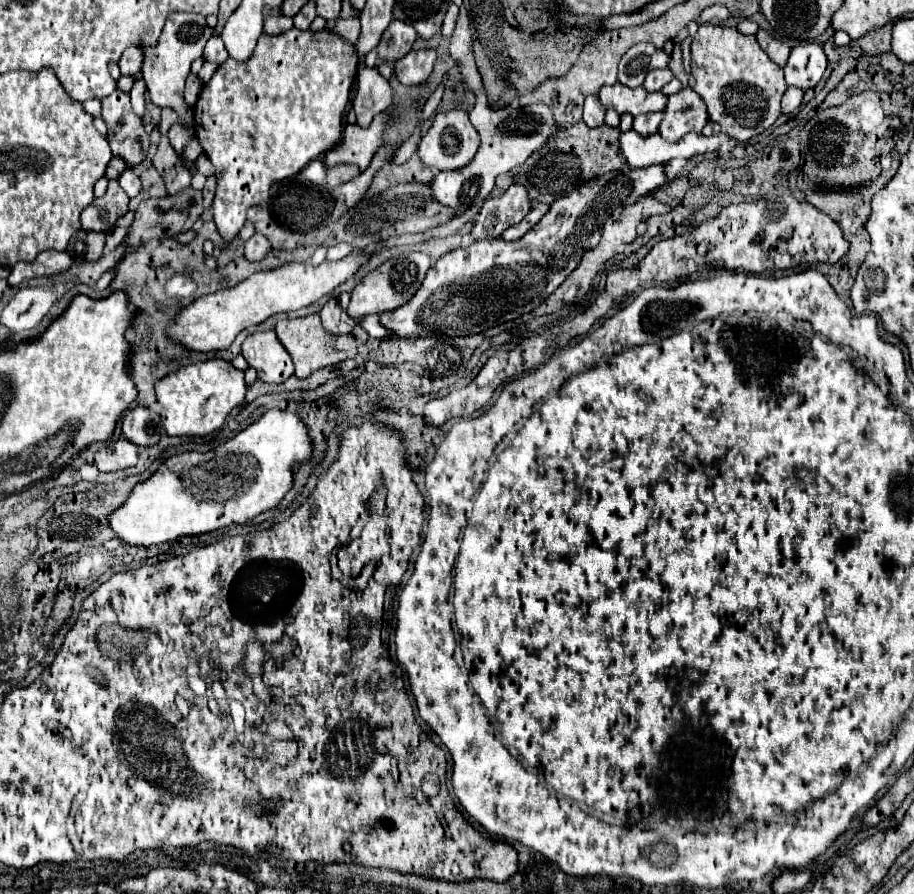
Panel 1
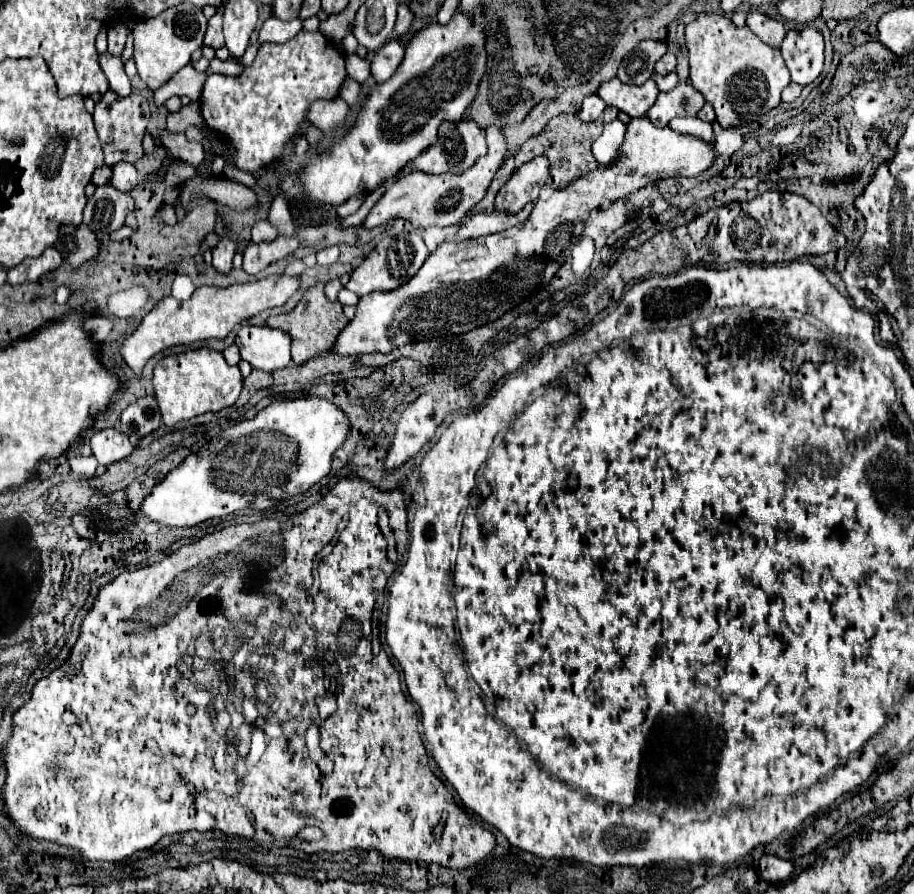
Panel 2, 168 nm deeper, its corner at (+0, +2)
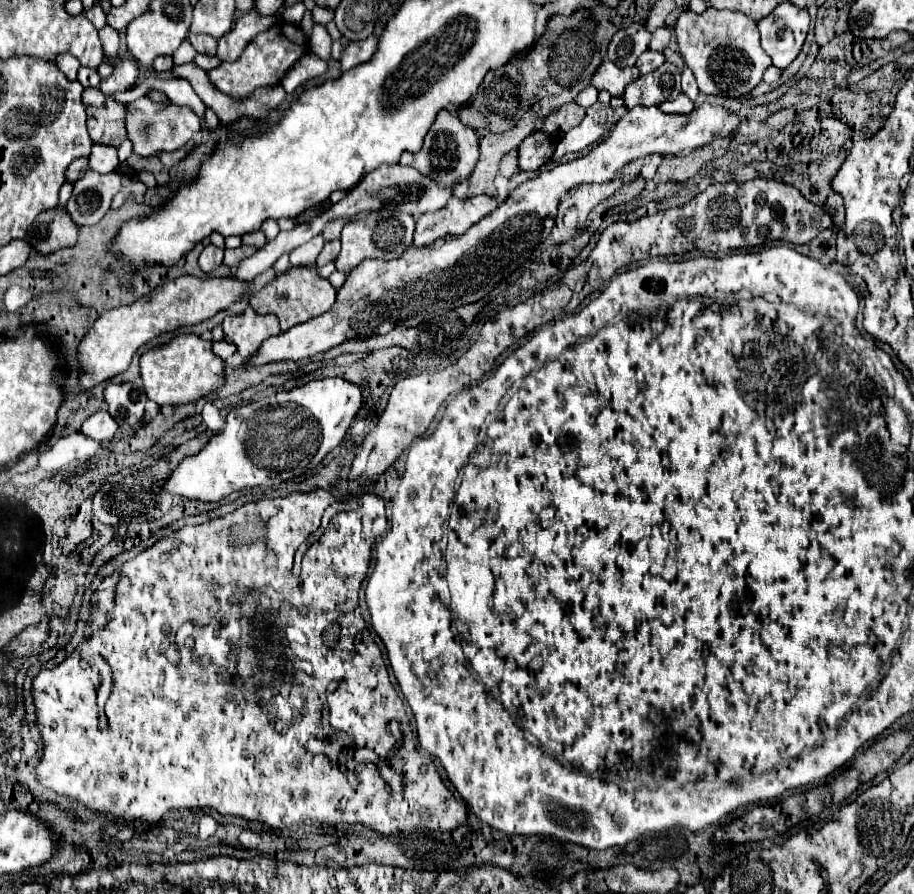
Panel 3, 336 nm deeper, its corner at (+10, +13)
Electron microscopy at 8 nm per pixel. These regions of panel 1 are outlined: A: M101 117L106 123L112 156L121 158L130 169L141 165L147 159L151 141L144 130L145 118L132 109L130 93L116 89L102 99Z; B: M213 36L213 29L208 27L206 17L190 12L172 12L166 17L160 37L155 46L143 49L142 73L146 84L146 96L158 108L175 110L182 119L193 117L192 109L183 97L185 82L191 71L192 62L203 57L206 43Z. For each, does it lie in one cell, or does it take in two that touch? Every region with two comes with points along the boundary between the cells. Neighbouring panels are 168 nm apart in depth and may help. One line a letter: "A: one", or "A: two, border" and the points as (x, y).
A: one
B: one

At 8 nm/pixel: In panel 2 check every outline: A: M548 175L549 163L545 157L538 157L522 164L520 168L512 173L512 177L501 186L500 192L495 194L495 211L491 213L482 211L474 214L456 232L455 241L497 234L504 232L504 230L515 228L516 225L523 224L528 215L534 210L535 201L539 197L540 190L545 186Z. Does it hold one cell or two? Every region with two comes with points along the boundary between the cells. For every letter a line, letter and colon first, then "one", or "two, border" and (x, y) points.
A: two, border (534, 203), (528, 202), (515, 214), (495, 211)

